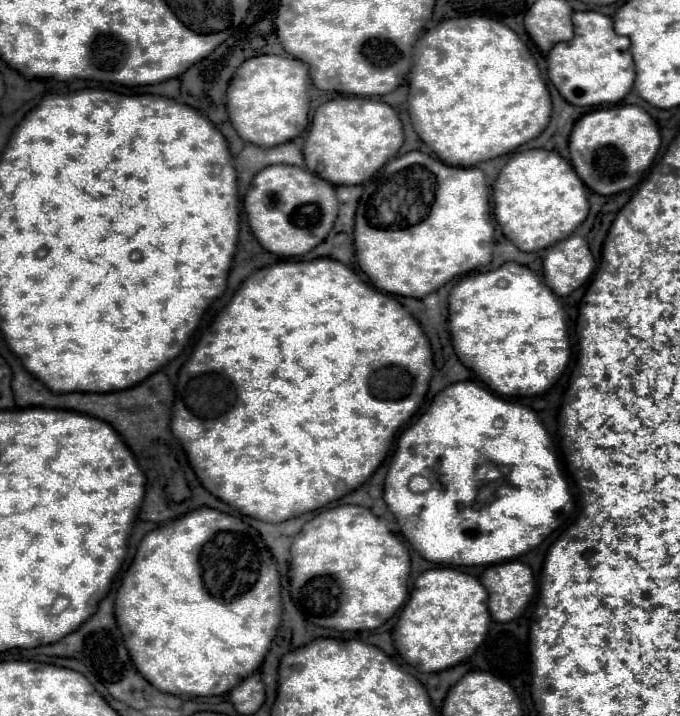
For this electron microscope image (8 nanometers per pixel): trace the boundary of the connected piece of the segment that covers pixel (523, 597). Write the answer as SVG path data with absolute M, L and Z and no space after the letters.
M520 560L489 566L481 582L489 592L489 612L497 622L511 622L521 616L536 586L531 568Z

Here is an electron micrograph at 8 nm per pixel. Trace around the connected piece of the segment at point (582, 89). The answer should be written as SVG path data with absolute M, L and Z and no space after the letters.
M595 10L575 12L573 26L575 38L555 44L547 55L547 76L551 84L575 106L621 102L635 80L635 66L629 54L627 36L619 36L613 30L613 20Z

